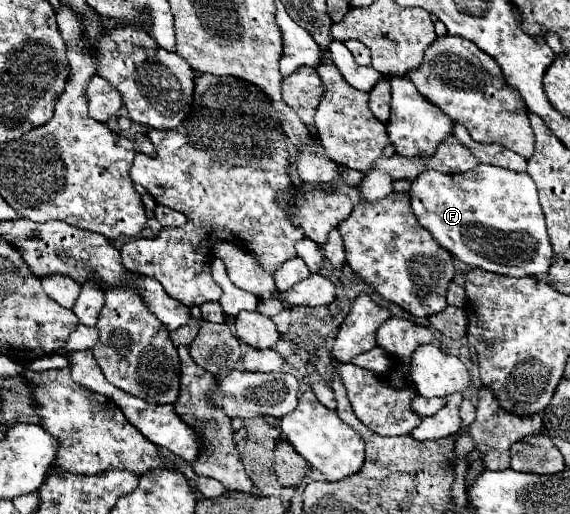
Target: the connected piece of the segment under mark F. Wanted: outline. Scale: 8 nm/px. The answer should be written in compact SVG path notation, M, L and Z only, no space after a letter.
M483 163L457 175L423 171L407 193L419 225L465 265L509 277L537 277L549 271L553 249L537 187L527 173Z

